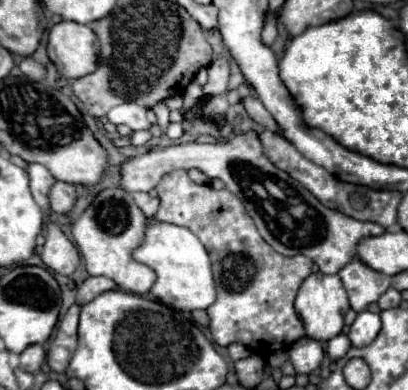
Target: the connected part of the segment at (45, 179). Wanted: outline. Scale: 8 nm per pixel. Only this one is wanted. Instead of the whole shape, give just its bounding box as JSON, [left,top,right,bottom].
[25,163,55,211]

